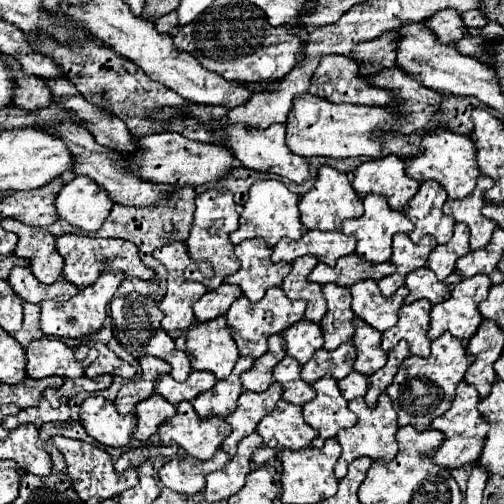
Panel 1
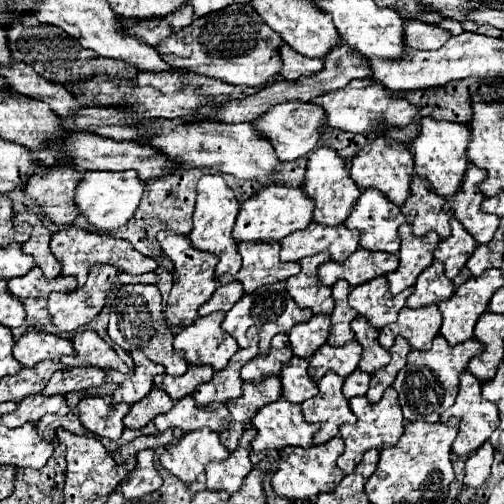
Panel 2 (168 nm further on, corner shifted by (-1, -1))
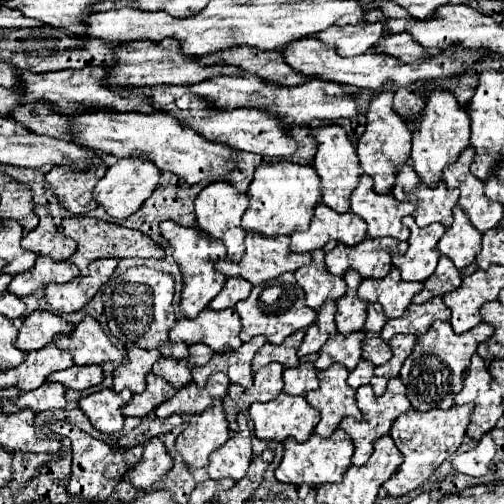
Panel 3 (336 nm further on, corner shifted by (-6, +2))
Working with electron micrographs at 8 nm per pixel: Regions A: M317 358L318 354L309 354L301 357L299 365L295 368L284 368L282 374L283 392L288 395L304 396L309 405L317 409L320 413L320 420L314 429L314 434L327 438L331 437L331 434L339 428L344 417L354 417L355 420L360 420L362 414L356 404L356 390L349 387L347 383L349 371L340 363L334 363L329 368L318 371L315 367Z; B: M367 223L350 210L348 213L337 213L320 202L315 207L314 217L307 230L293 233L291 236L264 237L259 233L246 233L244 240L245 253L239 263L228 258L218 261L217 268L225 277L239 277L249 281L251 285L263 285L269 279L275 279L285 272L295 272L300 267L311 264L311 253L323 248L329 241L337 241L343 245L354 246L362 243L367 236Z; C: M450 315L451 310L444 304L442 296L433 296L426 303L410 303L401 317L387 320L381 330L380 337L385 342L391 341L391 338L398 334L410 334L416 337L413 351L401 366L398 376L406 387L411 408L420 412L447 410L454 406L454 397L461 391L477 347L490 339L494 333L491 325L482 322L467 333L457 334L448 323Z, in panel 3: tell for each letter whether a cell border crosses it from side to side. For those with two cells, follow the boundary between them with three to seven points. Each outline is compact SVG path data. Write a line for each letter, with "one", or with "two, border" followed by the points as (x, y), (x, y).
A: two, border (318, 371), (318, 387), (303, 395)
B: two, border (290, 236), (289, 247), (293, 252), (307, 252), (309, 254)
C: two, border (447, 322), (445, 320), (437, 320), (416, 338)

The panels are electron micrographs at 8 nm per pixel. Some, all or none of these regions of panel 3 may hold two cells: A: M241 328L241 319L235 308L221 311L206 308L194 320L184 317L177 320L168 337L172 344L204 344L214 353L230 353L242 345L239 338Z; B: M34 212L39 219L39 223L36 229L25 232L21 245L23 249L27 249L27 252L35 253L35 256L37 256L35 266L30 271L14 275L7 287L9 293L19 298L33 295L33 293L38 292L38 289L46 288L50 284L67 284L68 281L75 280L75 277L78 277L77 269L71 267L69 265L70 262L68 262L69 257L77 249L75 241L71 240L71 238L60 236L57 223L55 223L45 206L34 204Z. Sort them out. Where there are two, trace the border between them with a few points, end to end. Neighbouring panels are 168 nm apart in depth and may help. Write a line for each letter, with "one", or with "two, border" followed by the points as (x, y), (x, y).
A: one
B: two, border (37, 256), (44, 255), (53, 261), (67, 262)

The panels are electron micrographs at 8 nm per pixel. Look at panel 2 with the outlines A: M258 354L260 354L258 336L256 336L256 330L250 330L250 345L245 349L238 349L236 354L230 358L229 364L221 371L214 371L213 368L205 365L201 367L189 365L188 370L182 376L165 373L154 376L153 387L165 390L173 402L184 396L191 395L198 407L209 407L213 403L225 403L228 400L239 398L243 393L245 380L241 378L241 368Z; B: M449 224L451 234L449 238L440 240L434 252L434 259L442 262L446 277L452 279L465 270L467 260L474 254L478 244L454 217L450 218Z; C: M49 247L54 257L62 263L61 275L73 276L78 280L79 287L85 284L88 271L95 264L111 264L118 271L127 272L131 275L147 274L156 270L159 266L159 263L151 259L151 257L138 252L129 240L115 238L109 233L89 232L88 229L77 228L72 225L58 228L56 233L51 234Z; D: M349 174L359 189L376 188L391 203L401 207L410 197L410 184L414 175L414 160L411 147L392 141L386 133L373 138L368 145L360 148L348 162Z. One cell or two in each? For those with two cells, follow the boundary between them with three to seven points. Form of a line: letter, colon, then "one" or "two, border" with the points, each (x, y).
A: two, border (215, 371), (211, 378), (200, 383), (191, 395)
B: one
C: one
D: one

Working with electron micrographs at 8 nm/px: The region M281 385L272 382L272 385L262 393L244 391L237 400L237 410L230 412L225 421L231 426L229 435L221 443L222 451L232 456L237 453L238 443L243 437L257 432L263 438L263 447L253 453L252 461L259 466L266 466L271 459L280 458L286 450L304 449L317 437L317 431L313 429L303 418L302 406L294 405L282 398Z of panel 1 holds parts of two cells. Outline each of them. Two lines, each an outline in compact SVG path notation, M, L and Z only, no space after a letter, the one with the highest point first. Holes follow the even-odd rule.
M272 382L272 385L262 393L250 391L241 393L237 400L237 410L230 412L230 415L225 417L226 423L231 426L231 431L221 443L222 451L229 456L235 455L241 439L255 432L255 428L263 416L274 411L282 394L281 385L276 382Z
M281 398L274 411L263 416L255 432L263 438L263 447L253 453L252 461L266 466L271 459L280 458L286 450L304 449L317 437L303 418L302 406L294 405Z

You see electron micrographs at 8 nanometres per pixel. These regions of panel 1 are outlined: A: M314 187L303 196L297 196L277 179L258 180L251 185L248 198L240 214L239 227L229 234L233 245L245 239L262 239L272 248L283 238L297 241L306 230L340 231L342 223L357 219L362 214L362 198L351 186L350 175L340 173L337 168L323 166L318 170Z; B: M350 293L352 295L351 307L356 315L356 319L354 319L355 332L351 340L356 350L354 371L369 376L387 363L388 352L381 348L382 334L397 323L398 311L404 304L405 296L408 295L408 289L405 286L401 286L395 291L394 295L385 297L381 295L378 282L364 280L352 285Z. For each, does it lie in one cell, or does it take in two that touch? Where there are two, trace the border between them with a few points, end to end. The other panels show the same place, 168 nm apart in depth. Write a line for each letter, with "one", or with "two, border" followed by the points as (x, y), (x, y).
A: two, border (300, 196), (297, 208), (300, 223), (305, 230)
B: two, border (356, 317), (358, 316), (376, 328), (381, 334)

